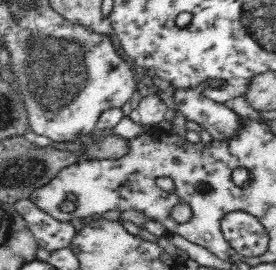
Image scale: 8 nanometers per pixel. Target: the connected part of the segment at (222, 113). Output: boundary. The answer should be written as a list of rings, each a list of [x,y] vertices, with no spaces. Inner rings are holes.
[[[175,88],[174,101],[187,120],[194,120],[211,134],[213,139],[231,139],[241,127],[239,116],[228,103],[219,103],[201,95],[196,88]]]

